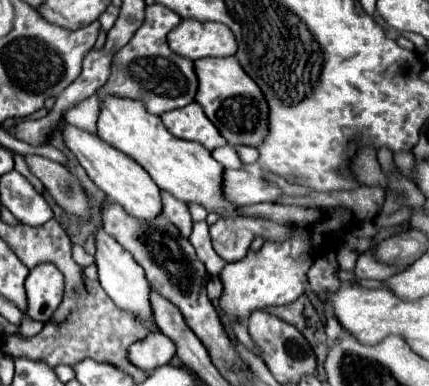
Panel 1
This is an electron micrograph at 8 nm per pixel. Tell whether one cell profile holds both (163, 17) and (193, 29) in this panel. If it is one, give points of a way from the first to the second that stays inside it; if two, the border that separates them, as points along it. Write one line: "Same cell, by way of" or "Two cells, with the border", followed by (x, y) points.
Two cells, with the border (182, 19), (181, 23), (169, 32), (167, 44), (175, 54), (193, 61)

